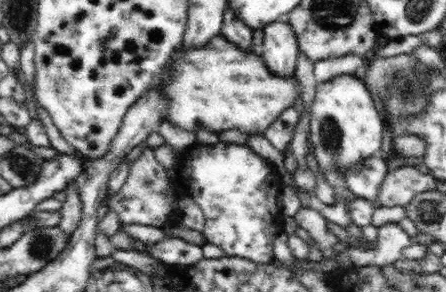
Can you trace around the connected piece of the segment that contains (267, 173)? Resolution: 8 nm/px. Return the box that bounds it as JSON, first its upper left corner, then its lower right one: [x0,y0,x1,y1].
[184,140,285,263]

